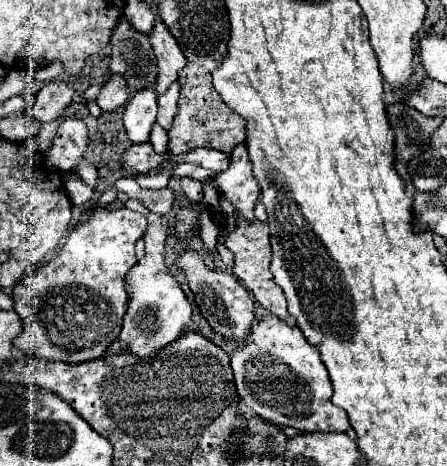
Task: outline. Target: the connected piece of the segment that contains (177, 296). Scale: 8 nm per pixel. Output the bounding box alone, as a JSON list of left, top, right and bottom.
[120,213,192,357]

